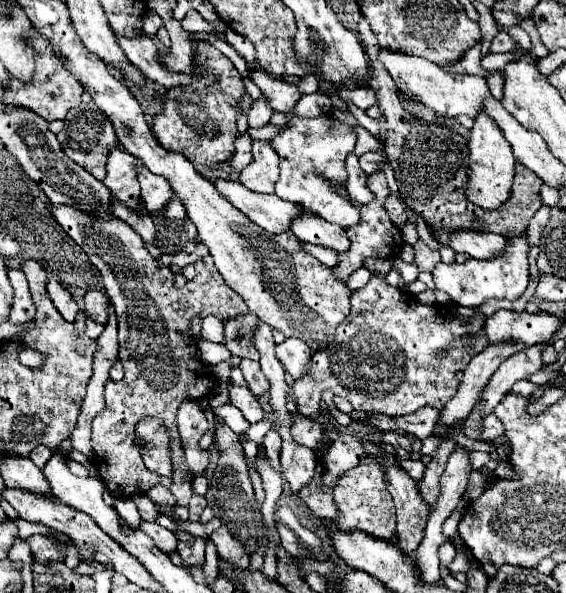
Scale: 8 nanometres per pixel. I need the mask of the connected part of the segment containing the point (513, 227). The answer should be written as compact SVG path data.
M365 20L359 22L357 32L361 34L361 42L371 62L371 78L367 84L375 90L377 106L383 110L383 126L385 126L385 152L391 160L397 184L399 198L425 222L431 224L435 238L441 246L449 246L449 238L455 230L473 230L473 232L493 232L507 238L517 238L529 226L533 214L541 208L539 188L541 182L527 170L525 166L515 166L515 180L511 186L511 194L507 202L503 202L497 210L485 210L473 202L469 202L465 190L469 182L469 146L461 134L455 134L449 128L423 122L403 110L401 100L395 90L395 82L383 70L379 58L375 58L379 44L373 36L371 28Z

